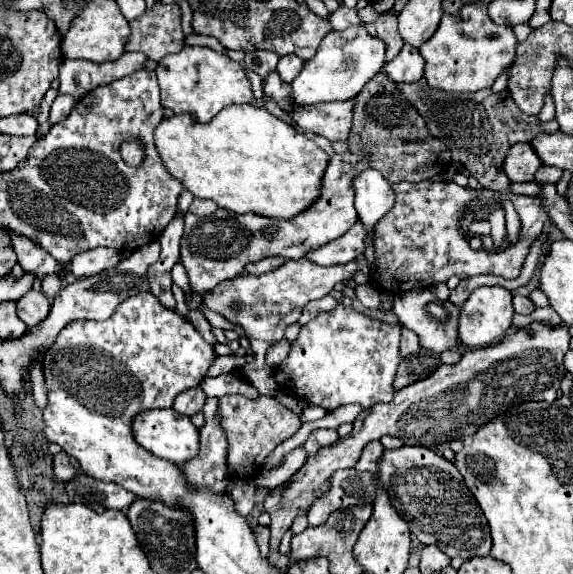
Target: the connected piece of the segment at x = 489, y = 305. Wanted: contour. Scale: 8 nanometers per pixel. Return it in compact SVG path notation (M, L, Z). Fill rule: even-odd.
M477 287L469 299L461 307L459 315L459 339L467 347L487 347L493 345L497 339L503 337L503 333L511 327L513 319L513 305L511 305L511 293L503 287Z

